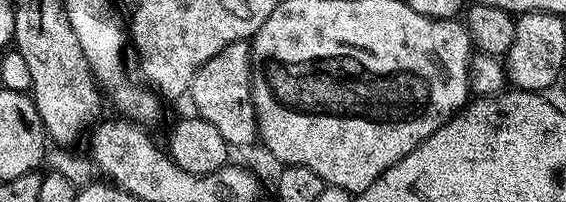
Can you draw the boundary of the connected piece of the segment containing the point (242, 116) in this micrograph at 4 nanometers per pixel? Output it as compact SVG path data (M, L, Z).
M235 41L211 57L192 77L187 96L192 97L195 116L217 129L229 147L256 145L256 108L252 103L252 53L248 41Z

